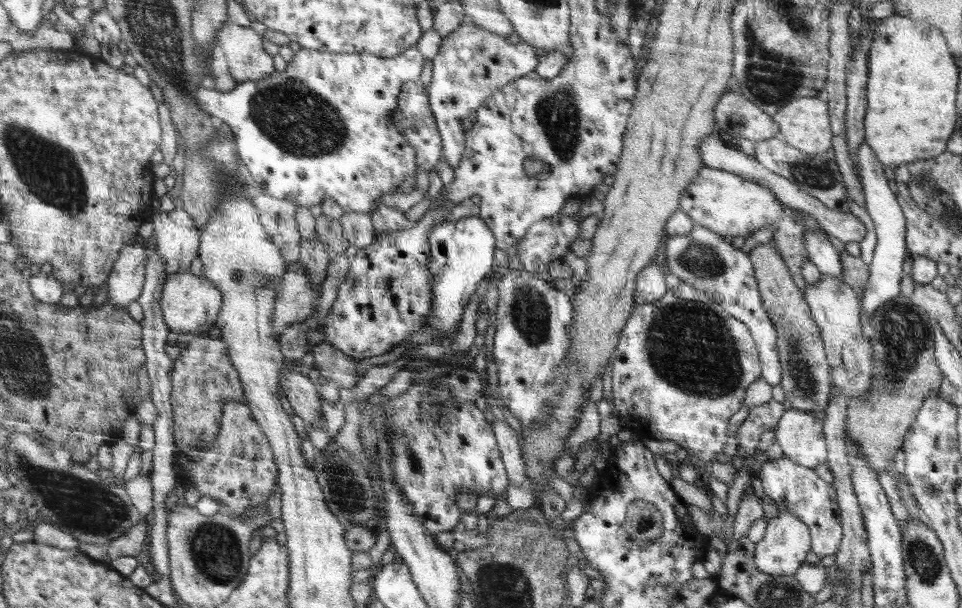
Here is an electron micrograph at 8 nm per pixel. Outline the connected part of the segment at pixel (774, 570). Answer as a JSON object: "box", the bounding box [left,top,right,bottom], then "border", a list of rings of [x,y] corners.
{"box":[754,511,811,575],"border":[[[784,511],[774,518],[767,519],[765,535],[754,550],[756,568],[771,575],[793,575],[810,552],[811,534],[805,521],[789,512]]]}

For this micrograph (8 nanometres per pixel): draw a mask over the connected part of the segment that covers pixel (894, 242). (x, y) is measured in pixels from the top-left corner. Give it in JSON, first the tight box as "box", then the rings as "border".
{"box":[856,140,908,320],"border":[[[865,140],[858,147],[856,164],[858,164],[858,172],[861,178],[861,184],[865,194],[865,208],[874,222],[874,228],[877,234],[877,243],[873,252],[873,258],[869,265],[869,280],[864,287],[862,295],[862,310],[868,316],[868,320],[872,319],[874,312],[884,307],[890,300],[897,299],[901,295],[901,281],[904,276],[906,256],[906,244],[904,244],[904,234],[908,234],[908,230],[904,230],[904,216],[899,202],[892,194],[892,190],[888,188],[888,180],[884,176],[884,168],[882,163],[877,159],[876,152],[867,144]]]}

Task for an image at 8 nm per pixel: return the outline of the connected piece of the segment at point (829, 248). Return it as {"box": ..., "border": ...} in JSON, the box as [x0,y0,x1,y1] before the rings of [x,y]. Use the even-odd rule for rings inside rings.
{"box":[805,230,842,281],"border":[[[808,230],[805,232],[806,249],[810,262],[816,265],[821,276],[842,281],[842,262],[838,250],[828,241],[825,231]]]}

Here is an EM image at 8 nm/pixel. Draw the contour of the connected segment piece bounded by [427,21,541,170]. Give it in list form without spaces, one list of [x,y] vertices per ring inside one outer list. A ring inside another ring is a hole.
[[[464,21],[452,34],[441,40],[441,48],[432,60],[433,70],[429,91],[429,105],[436,117],[441,140],[445,143],[443,156],[452,170],[460,166],[465,154],[466,126],[461,120],[470,121],[476,110],[499,88],[537,70],[541,62],[536,46],[523,40],[512,44],[506,37],[494,34],[474,23]]]

